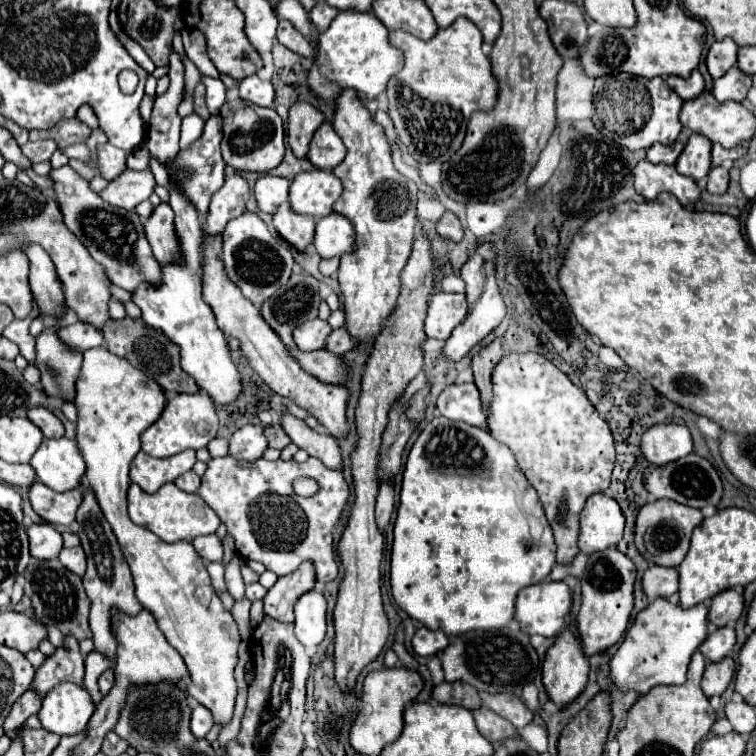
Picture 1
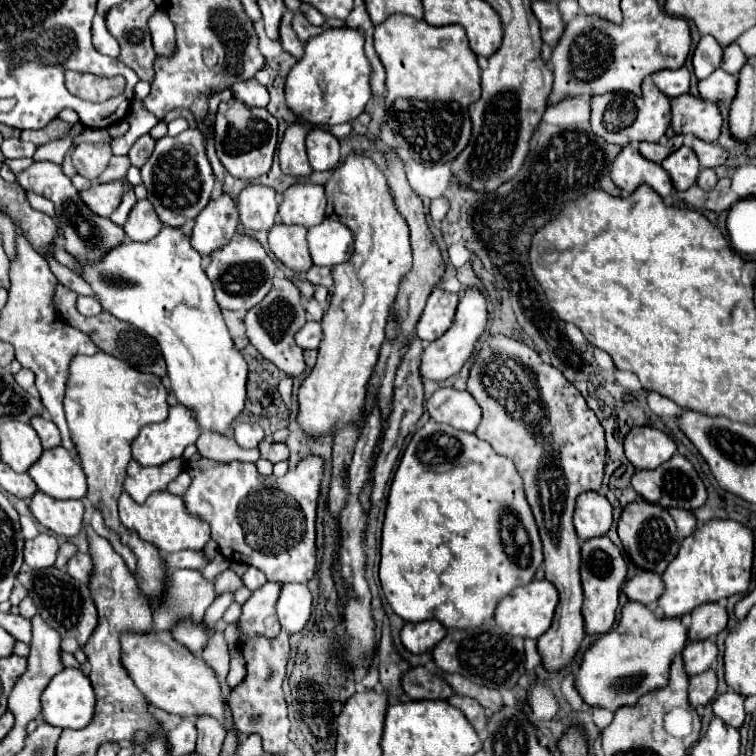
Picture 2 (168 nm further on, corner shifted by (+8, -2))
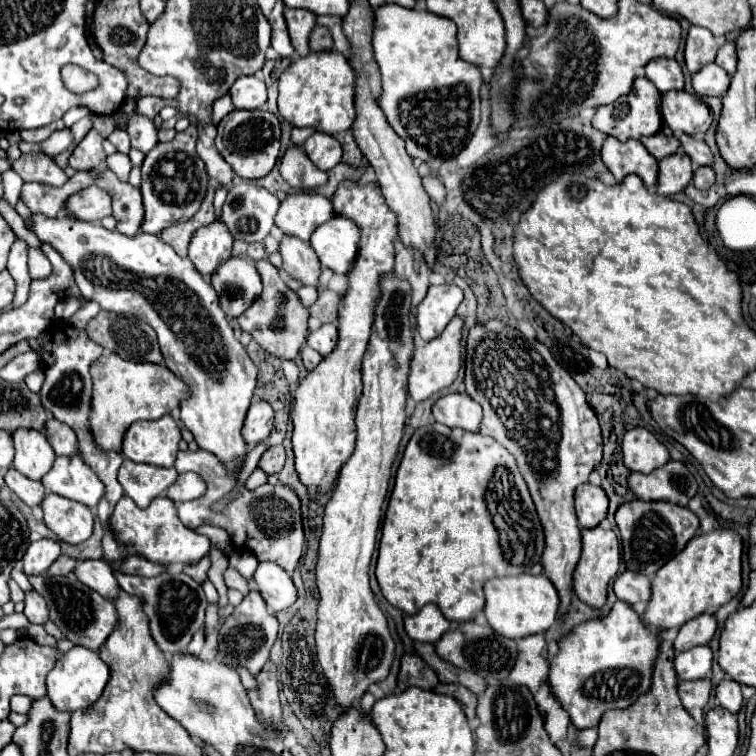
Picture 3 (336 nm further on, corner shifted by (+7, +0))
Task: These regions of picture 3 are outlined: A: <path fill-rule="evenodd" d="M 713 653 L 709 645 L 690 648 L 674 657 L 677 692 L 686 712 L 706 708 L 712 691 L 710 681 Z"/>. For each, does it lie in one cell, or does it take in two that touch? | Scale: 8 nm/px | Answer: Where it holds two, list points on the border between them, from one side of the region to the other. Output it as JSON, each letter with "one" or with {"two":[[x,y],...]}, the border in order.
{"A":{"two":[[709,678],[693,679],[678,681]]}}

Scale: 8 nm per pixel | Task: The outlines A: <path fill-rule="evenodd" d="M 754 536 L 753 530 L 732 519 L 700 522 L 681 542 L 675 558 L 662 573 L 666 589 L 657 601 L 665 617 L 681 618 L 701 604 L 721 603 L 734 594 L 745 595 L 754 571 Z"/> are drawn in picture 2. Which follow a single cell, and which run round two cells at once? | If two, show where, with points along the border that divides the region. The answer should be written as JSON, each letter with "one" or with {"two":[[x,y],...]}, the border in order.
{"A":"one"}

